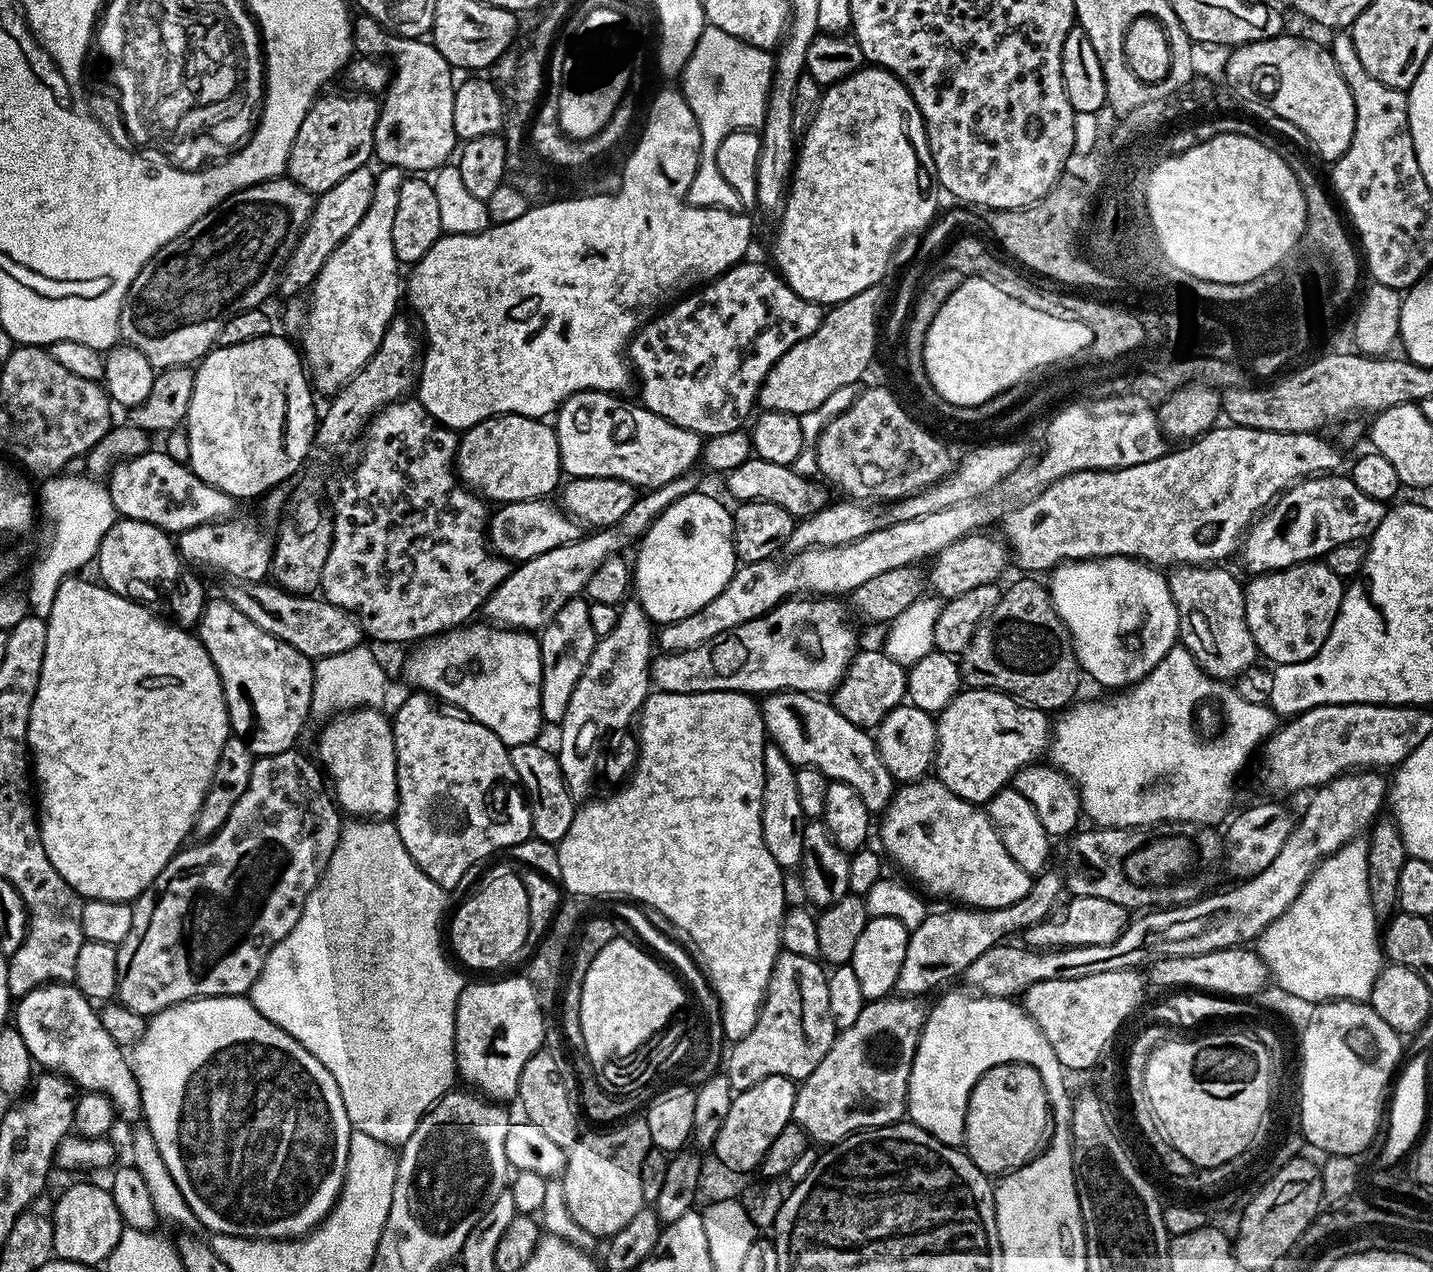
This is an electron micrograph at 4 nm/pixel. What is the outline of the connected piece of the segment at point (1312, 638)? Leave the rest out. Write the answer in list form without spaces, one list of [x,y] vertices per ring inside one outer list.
[[[1319,559],[1306,560],[1303,564],[1295,564],[1289,568],[1278,568],[1275,572],[1256,574],[1249,584],[1243,585],[1244,605],[1246,606],[1246,626],[1250,626],[1250,634],[1256,643],[1256,651],[1261,657],[1273,660],[1273,665],[1297,664],[1306,662],[1322,650],[1330,630],[1334,626],[1336,616],[1342,606],[1345,581],[1334,570],[1330,570],[1327,562]]]

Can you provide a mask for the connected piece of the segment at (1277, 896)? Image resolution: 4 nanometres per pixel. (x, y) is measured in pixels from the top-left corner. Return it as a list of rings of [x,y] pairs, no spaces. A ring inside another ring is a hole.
[[[1353,770],[1321,784],[1311,793],[1312,801],[1305,806],[1304,817],[1301,820],[1299,817],[1286,842],[1282,842],[1282,850],[1278,850],[1274,862],[1270,862],[1270,866],[1266,866],[1262,874],[1247,877],[1243,882],[1237,883],[1240,884],[1237,888],[1232,888],[1229,892],[1213,891],[1201,899],[1193,900],[1191,904],[1145,911],[1137,915],[1140,916],[1137,920],[1136,917],[1129,919],[1128,925],[1117,940],[1102,946],[1070,946],[1037,950],[1027,946],[1015,948],[1012,942],[1001,942],[986,950],[986,954],[974,958],[974,962],[970,962],[970,966],[964,972],[963,979],[969,980],[973,984],[971,987],[977,993],[1006,1000],[1019,997],[1027,988],[1034,986],[1034,982],[1090,978],[1090,974],[1136,970],[1141,967],[1139,964],[1148,966],[1152,961],[1162,958],[1194,958],[1194,954],[1210,954],[1214,950],[1247,945],[1255,941],[1264,933],[1266,926],[1270,926],[1270,922],[1277,920],[1290,907],[1294,898],[1298,898],[1300,891],[1308,885],[1312,872],[1327,856],[1341,852],[1350,841],[1363,837],[1371,829],[1374,821],[1381,815],[1380,807],[1383,804],[1385,807],[1390,796],[1390,784],[1387,779],[1384,781],[1384,776],[1385,773],[1380,770]]]

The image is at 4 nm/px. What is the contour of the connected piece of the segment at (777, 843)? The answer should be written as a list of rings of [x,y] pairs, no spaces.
[[[775,746],[764,750],[764,793],[762,794],[762,834],[766,850],[774,854],[774,862],[782,870],[799,869],[802,858],[802,830],[806,817],[802,814],[802,802],[798,802],[797,769]]]

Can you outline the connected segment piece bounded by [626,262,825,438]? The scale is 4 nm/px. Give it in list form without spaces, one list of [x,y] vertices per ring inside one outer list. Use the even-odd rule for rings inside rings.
[[[741,262],[735,264],[730,270],[723,272],[717,280],[703,285],[699,290],[693,291],[683,298],[677,299],[671,306],[653,316],[648,323],[641,324],[626,349],[626,359],[631,371],[634,373],[635,379],[636,376],[640,379],[639,403],[649,408],[654,414],[658,414],[662,418],[666,418],[686,430],[698,433],[701,438],[728,434],[730,431],[743,429],[746,424],[744,423],[744,419],[748,415],[750,415],[749,417],[753,415],[752,404],[754,408],[758,400],[760,384],[766,378],[768,371],[776,365],[778,358],[782,358],[782,354],[786,354],[786,350],[790,350],[790,346],[802,342],[802,338],[810,338],[810,334],[814,334],[814,330],[818,330],[818,326],[824,321],[825,309],[819,304],[815,304],[798,294],[794,294],[794,290],[784,281],[779,271],[770,266],[767,268],[764,264],[748,263]]]

